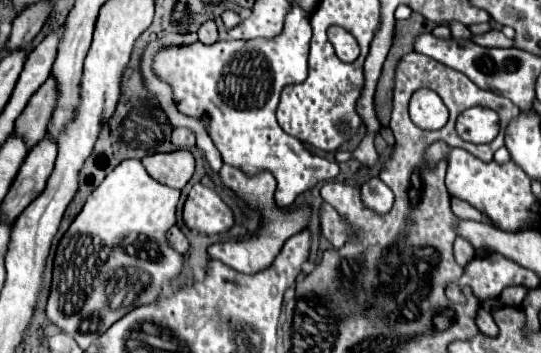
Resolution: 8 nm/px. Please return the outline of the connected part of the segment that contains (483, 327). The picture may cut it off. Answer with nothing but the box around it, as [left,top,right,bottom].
[477,307,497,335]

